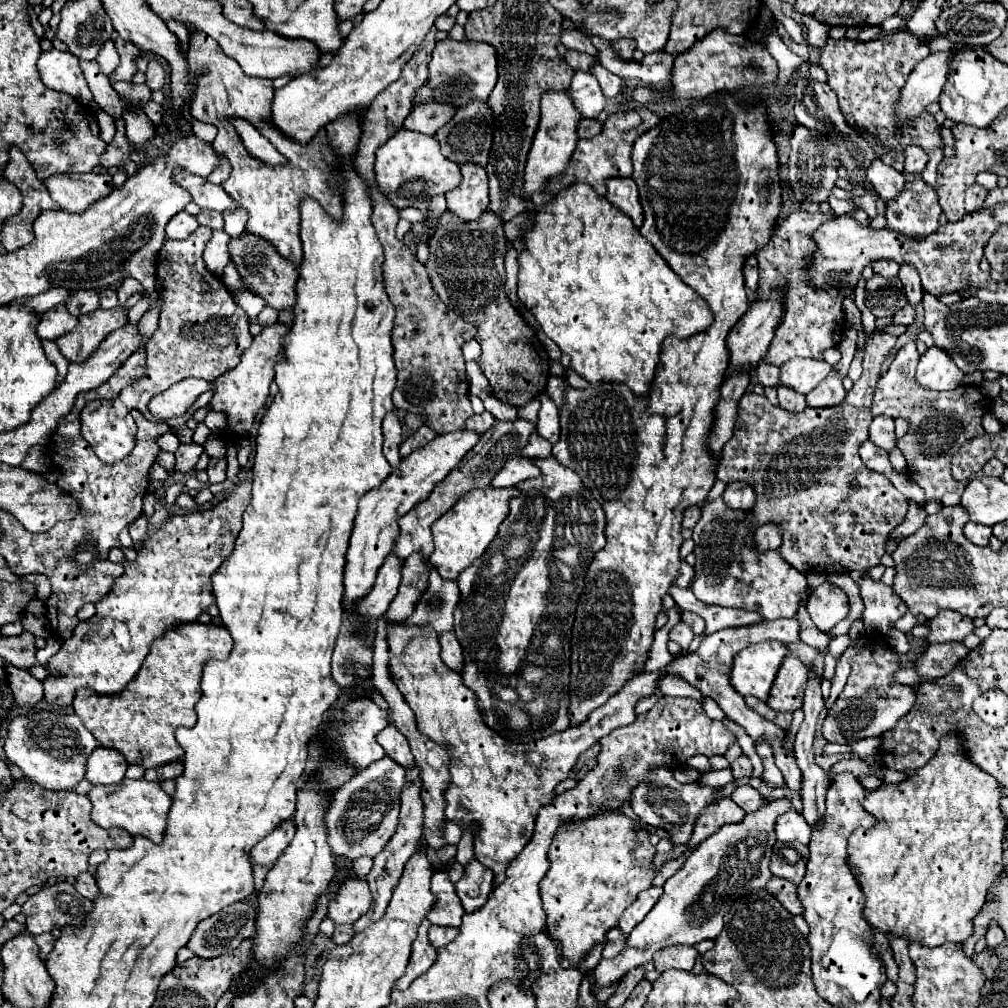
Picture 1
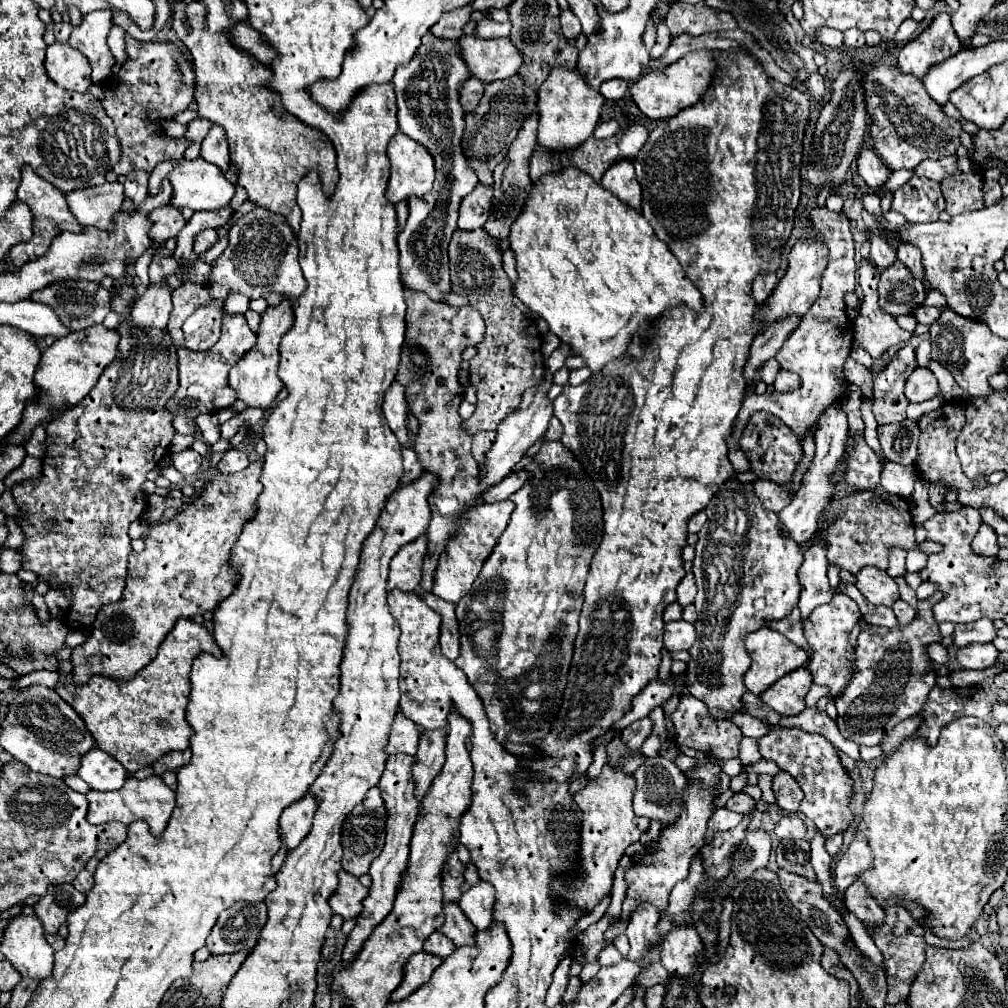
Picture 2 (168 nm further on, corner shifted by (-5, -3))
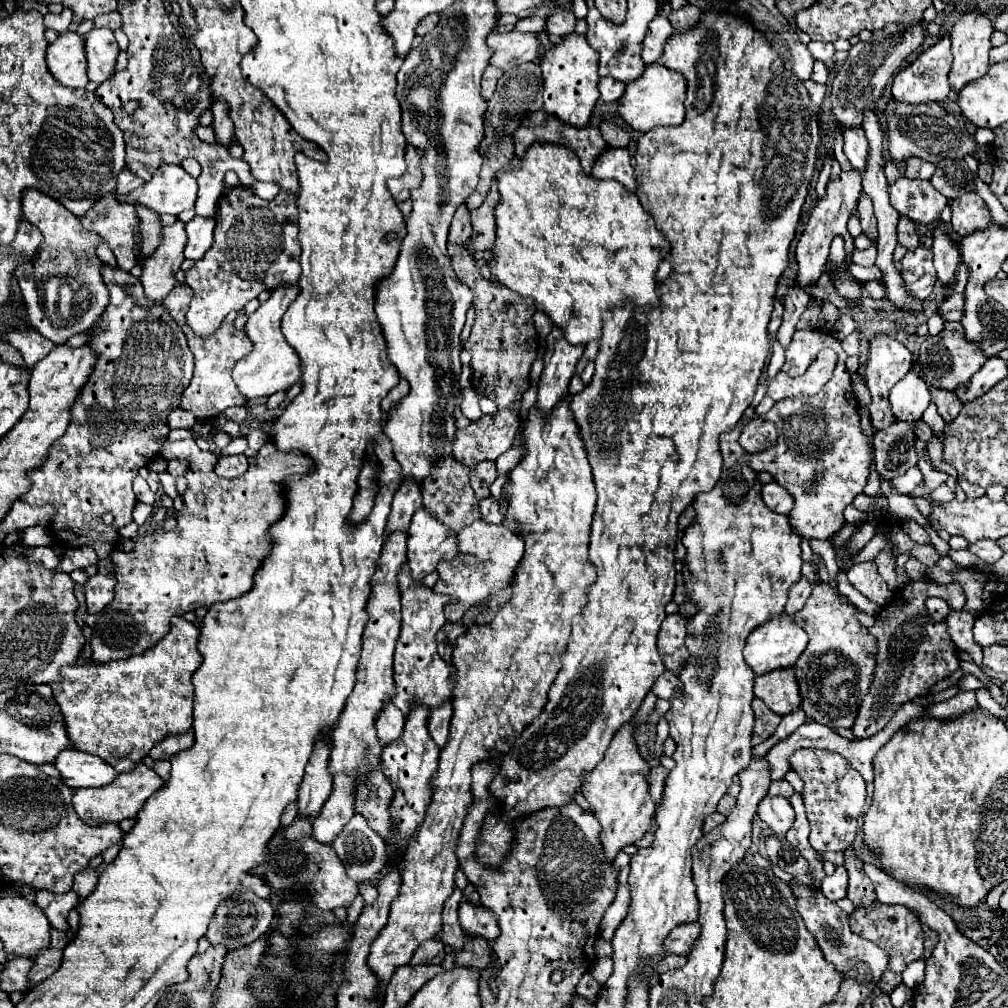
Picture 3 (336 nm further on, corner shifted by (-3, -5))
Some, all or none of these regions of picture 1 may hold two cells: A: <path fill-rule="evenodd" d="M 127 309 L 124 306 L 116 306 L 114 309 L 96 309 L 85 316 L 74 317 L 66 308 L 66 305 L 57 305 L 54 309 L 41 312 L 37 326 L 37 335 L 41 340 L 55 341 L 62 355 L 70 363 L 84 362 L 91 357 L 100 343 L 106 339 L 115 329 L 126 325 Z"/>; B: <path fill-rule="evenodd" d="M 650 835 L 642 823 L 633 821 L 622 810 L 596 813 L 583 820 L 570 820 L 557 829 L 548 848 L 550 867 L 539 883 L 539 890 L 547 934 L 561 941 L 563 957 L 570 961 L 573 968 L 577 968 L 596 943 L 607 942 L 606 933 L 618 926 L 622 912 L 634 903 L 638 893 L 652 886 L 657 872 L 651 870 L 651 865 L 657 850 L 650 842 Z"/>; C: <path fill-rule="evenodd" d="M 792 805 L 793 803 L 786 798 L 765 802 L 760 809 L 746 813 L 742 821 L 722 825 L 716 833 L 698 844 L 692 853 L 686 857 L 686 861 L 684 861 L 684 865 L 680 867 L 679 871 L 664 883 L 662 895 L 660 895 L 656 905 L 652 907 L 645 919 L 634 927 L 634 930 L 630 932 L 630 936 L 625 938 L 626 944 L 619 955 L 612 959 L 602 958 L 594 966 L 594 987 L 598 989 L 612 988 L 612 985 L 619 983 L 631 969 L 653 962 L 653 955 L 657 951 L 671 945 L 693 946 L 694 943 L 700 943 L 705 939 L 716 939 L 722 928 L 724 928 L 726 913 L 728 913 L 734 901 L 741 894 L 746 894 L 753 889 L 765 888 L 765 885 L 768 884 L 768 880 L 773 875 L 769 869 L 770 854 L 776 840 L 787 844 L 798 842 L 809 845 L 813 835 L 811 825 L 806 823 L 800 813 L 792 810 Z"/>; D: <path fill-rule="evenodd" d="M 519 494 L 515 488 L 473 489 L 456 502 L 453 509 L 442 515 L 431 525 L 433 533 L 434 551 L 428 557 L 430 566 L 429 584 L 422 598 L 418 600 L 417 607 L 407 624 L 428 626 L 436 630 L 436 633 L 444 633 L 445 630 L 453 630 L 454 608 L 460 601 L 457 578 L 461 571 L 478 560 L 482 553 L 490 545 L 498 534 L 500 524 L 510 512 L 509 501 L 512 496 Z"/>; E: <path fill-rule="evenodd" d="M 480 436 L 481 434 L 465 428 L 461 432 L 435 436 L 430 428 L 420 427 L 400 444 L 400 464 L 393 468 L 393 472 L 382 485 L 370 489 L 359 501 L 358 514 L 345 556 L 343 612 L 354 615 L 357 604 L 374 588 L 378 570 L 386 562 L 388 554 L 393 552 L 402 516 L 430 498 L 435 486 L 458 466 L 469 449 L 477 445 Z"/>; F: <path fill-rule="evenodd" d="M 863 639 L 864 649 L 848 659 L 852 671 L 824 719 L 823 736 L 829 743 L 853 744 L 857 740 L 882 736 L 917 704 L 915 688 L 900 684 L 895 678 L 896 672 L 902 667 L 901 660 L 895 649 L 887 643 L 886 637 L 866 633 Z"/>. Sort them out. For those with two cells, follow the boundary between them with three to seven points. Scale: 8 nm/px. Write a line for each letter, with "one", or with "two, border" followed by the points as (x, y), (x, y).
A: two, border (78, 318), (75, 325), (55, 341)
B: one
C: two, border (791, 810), (788, 809), (780, 813), (774, 821), (773, 829), (777, 839)
D: two, border (430, 565), (443, 579), (456, 580)
E: two, border (435, 436), (430, 442), (419, 446), (407, 456), (401, 458)
F: one

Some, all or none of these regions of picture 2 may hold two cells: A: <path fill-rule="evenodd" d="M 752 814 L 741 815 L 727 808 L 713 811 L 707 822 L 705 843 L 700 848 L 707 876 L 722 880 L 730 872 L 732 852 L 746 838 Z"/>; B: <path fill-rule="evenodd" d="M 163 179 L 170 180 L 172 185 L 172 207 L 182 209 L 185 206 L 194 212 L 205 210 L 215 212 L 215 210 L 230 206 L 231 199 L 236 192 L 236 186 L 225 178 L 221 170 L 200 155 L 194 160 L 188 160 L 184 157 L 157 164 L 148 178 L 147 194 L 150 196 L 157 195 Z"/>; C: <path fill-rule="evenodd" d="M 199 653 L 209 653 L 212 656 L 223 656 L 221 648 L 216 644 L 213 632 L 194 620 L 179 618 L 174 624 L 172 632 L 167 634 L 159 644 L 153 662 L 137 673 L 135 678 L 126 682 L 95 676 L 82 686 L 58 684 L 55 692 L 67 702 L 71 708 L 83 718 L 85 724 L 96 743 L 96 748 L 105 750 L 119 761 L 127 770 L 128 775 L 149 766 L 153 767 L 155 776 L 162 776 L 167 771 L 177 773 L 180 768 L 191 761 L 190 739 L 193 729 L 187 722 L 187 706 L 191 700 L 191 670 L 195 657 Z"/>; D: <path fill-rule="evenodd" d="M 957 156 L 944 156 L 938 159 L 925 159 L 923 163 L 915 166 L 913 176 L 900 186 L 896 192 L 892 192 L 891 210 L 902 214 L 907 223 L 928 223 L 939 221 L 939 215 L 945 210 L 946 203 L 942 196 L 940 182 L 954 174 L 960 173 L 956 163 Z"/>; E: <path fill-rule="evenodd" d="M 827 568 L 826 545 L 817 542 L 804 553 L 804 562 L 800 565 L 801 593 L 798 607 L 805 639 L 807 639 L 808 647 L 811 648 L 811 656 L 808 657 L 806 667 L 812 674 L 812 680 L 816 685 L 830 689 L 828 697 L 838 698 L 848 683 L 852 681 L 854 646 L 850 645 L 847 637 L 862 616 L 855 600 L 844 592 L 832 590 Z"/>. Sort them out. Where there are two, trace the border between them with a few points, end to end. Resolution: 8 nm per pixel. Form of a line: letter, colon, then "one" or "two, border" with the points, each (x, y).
A: two, border (744, 815), (734, 827), (720, 831), (708, 843), (704, 844)
B: one
C: two, border (189, 749), (170, 751), (151, 765)
D: two, border (913, 175), (928, 177), (939, 183)
E: two, border (834, 591), (826, 603), (819, 605), (802, 621)

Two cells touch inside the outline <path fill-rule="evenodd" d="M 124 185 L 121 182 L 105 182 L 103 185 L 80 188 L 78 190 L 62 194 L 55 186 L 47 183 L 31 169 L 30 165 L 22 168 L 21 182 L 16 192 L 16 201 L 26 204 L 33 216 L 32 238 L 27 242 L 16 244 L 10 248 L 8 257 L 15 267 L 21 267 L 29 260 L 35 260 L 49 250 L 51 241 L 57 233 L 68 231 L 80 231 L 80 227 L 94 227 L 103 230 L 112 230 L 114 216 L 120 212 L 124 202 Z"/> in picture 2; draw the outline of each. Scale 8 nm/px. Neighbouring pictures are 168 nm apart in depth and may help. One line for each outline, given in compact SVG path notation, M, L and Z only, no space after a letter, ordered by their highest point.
M30 165L22 168L21 182L16 192L16 201L25 203L31 210L33 234L32 238L27 240L27 242L16 244L15 247L10 248L8 257L12 260L15 267L21 267L22 264L26 264L29 260L35 260L38 256L45 254L57 233L63 230L80 231L79 222L70 212L65 196L55 186L47 183L47 181L35 173Z
M105 182L103 185L80 188L64 194L68 208L80 227L112 230L114 216L124 202L124 185Z

